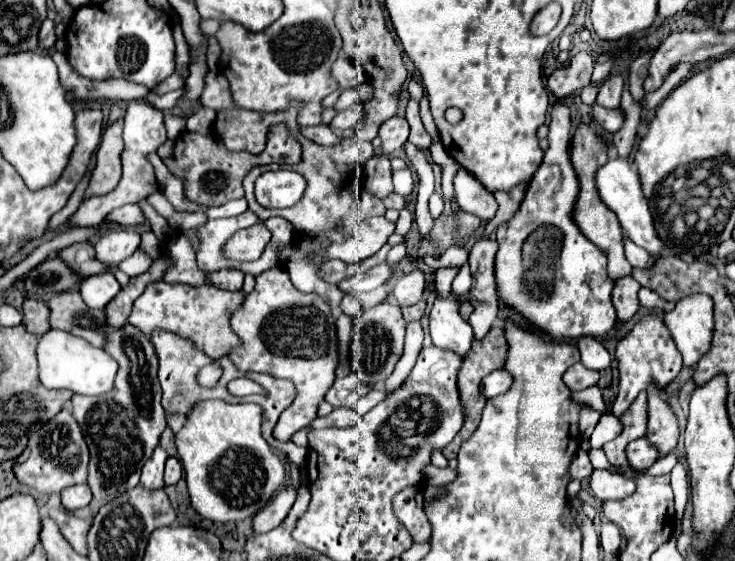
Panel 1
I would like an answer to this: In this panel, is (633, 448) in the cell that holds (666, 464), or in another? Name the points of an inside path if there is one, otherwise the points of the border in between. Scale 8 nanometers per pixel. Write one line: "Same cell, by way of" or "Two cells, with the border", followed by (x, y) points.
Two cells, with the border (635, 473), (643, 470), (648, 470), (652, 465), (654, 465), (654, 463), (656, 463), (656, 461), (659, 458)

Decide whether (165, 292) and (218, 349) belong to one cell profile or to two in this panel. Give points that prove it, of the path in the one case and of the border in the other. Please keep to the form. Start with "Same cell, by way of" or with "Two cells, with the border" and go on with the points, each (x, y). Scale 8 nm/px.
Same cell, by way of (187, 313), (202, 324)

